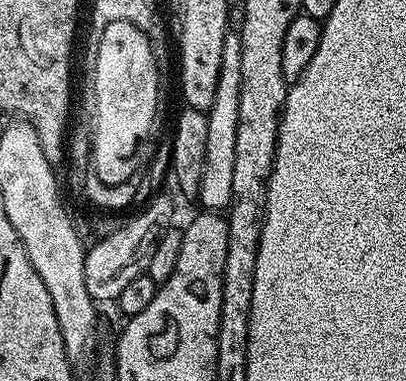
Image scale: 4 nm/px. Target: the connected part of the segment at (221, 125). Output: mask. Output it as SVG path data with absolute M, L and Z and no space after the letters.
M237 33L225 35L222 66L219 69L218 89L214 104L206 111L208 127L206 128L206 160L202 184L198 195L203 209L208 212L224 212L232 204L234 188L234 140L238 137L238 96L241 86L241 44Z

